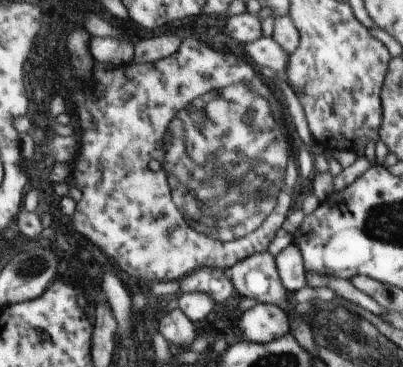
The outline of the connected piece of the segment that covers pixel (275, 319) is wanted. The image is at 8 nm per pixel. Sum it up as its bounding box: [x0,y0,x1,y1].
[238,303,288,344]

